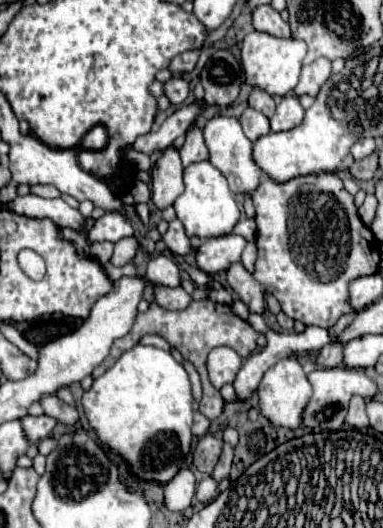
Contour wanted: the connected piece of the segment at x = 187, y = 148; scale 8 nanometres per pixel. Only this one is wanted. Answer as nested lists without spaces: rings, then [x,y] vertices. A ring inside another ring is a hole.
[[[196,124],[186,132],[186,142],[180,148],[180,158],[182,164],[188,166],[192,162],[200,162],[200,160],[208,160],[208,148],[204,144],[204,136],[202,136],[202,128],[198,128]]]

